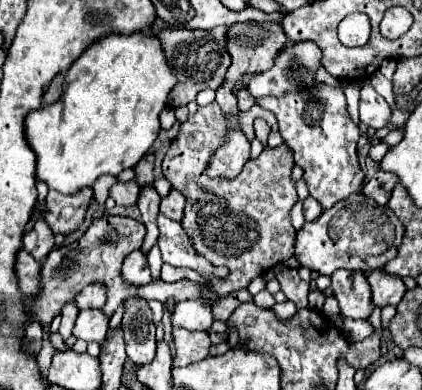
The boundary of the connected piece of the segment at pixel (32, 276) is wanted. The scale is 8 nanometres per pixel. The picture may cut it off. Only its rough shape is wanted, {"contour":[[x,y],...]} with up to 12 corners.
{"contour":[[24,248],[16,254],[18,288],[34,296],[40,286],[40,262]]}

